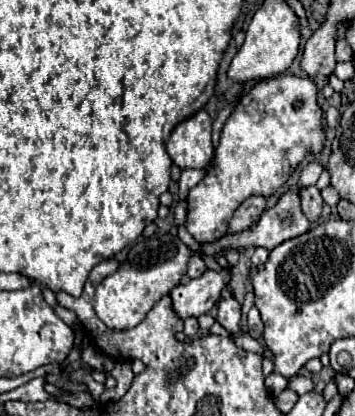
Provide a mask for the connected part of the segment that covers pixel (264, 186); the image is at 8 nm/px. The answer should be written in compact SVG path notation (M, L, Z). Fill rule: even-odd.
M277 75L257 83L241 97L221 129L219 147L215 149L215 167L207 171L205 179L195 185L187 197L187 231L199 243L221 239L233 211L249 199L249 195L265 195L265 199L269 199L287 183L289 175L309 153L319 155L323 151L325 129L317 93L319 89L309 77ZM297 99L303 101L301 109L293 109Z

